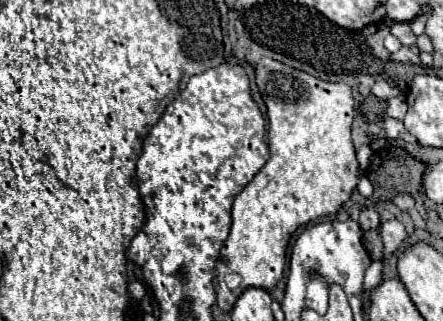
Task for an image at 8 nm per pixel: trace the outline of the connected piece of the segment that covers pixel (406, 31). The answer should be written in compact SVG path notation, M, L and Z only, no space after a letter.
M394 22L390 26L390 32L404 44L404 46L414 46L416 44L416 34L410 28L410 22Z

